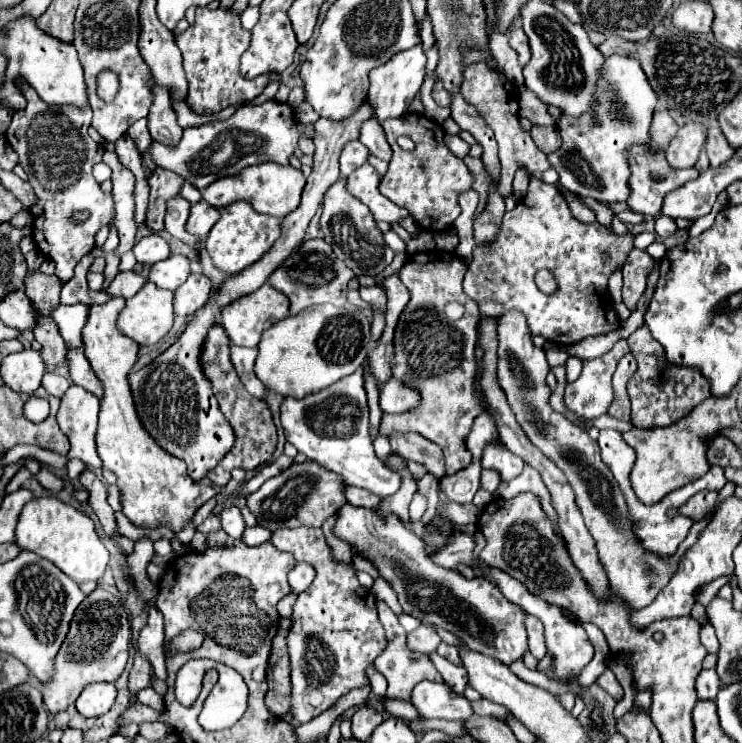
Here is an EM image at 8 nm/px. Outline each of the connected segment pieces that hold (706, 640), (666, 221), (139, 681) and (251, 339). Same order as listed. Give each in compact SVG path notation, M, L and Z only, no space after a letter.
M709 623L703 625L703 629L701 629L701 645L707 649L707 653L717 653L719 643L717 643L715 635L709 635Z
M661 215L661 217L655 221L655 229L657 229L657 235L659 235L659 237L671 237L671 235L677 233L675 219L665 217L665 215Z
M137 653L137 655L135 655L135 665L133 665L131 675L129 675L129 689L131 689L131 693L133 693L133 699L131 699L131 701L135 701L135 693L137 693L139 689L143 689L143 687L147 687L147 685L151 683L151 677L153 677L151 663Z
M265 283L255 293L239 297L237 301L223 307L221 325L227 331L231 343L245 345L245 347L257 347L257 343L261 341L261 333L265 329L269 329L273 323L285 319L287 315L289 315L289 299L281 291L277 291L269 283Z

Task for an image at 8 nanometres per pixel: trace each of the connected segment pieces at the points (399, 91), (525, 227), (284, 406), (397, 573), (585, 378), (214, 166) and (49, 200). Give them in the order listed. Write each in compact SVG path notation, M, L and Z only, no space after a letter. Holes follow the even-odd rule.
M415 45L413 49L393 55L385 65L381 65L369 73L371 87L369 87L367 97L369 97L369 103L375 107L375 117L379 123L383 123L389 117L401 117L407 111L409 103L421 89L421 83L425 77L425 65L427 65L427 57L425 57L423 47Z
M531 177L529 193L517 203L517 207L515 207L513 211L505 213L503 223L501 223L501 231L499 231L499 235L497 235L497 241L495 241L491 247L475 247L475 249L473 249L473 261L469 263L469 271L467 271L467 275L465 275L463 289L465 289L465 293L467 293L471 299L477 301L477 305L479 305L479 309L481 309L481 315L499 319L499 317L505 315L507 311L517 309L517 311L521 311L521 313L525 315L527 325L529 325L529 329L531 329L531 335L541 335L543 339L547 339L547 341L551 341L551 343L559 343L559 345L567 345L567 347L569 347L569 345L573 345L573 343L579 343L579 341L585 337L598 334L599 326L603 326L602 328L605 329L601 328L601 330L604 331L619 328L620 320L617 318L615 311L613 311L611 301L609 301L607 281L609 281L611 273L615 273L617 269L621 269L621 265L625 263L625 259L627 259L627 255L629 255L631 249L633 249L633 233L617 235L617 233L609 231L605 225L601 225L601 223L597 223L597 221L593 221L593 223L579 223L579 221L571 215L571 209L569 209L569 205L567 205L565 197L561 195L561 191L559 191L555 185L547 185L547 183L543 183L543 181L535 179L535 177ZM605 253L611 253L611 259L609 259L607 263L605 263ZM539 269L549 269L549 271L553 273L553 277L555 277L555 281L557 281L557 291L555 291L555 293L545 295L545 293L541 293L541 291L537 289L537 285L535 285L535 281L533 281L533 271L539 271Z
M361 365L361 369L357 369L357 373L343 377L341 381L337 381L337 385L331 385L329 389L323 389L321 393L313 393L303 399L287 397L281 403L281 425L283 425L287 441L293 443L297 447L297 451L305 453L307 459L319 461L321 465L329 467L331 471L343 475L343 479L349 485L369 489L371 493L381 495L381 497L389 497L389 495L397 493L399 475L385 469L385 465L373 453L371 435L369 435L369 407L367 407L367 395L365 395L365 387L363 387L363 365Z
M345 503L337 511L337 525L333 525L333 533L347 541L357 555L367 555L379 575L393 585L393 591L407 615L451 631L465 641L469 649L495 657L505 665L511 665L527 651L525 609L505 601L501 591L481 577L469 581L459 571L433 565L425 553L425 543L405 523L401 523L397 515L381 515L379 511Z
M617 341L609 353L597 359L583 359L581 375L575 383L565 387L565 405L585 419L595 419L607 413L611 377L625 353L629 353L627 341Z
M273 99L255 107L243 105L235 111L233 117L225 121L187 127L183 131L181 143L173 149L161 143L153 143L151 157L157 167L171 169L191 185L197 185L199 191L203 191L213 181L237 175L249 165L259 165L265 161L289 165L289 159L295 155L295 149L299 147L299 139L303 135L307 139L313 139L313 125L301 125L301 121L293 117L293 109L289 107L289 103L279 103Z
M31 87L23 91L27 107L13 113L5 139L19 155L19 165L27 171L37 197L37 203L31 207L37 249L55 263L55 275L67 283L77 261L95 247L95 233L113 221L113 195L103 193L91 173L91 167L101 161L105 149L87 133L91 107L49 107ZM73 213L89 213L89 219L75 223Z

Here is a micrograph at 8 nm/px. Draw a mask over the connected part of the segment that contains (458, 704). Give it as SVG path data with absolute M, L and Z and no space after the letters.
M421 681L413 689L411 703L425 719L469 719L473 715L465 695L455 695L445 683L435 681Z

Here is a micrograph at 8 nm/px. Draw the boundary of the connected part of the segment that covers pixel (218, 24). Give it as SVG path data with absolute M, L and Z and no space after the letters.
M199 7L195 13L195 25L189 27L185 33L181 33L177 39L177 47L183 53L183 67L189 81L189 95L187 105L195 113L209 111L215 103L221 107L243 103L253 97L257 97L271 81L281 79L277 73L269 73L269 77L255 77L247 79L239 73L239 57L249 47L251 31L241 27L239 13L233 13L231 9L207 9Z

